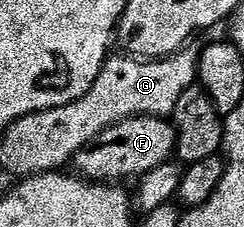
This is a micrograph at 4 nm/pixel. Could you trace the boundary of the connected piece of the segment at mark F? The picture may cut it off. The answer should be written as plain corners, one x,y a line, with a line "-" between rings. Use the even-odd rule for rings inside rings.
167,116
127,117
125,121
102,131
74,156
79,176
101,183
124,183
127,177
139,179
159,165
169,164
177,152
177,128

